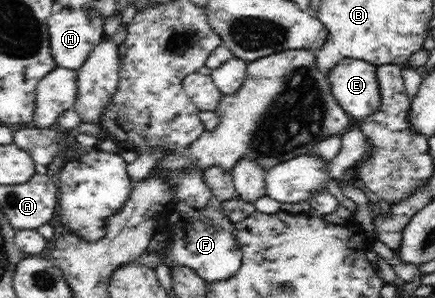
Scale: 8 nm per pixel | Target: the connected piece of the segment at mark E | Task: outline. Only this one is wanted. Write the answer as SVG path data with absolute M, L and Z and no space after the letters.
M345 58L326 73L326 79L336 101L352 118L360 121L378 111L380 85L372 63Z

